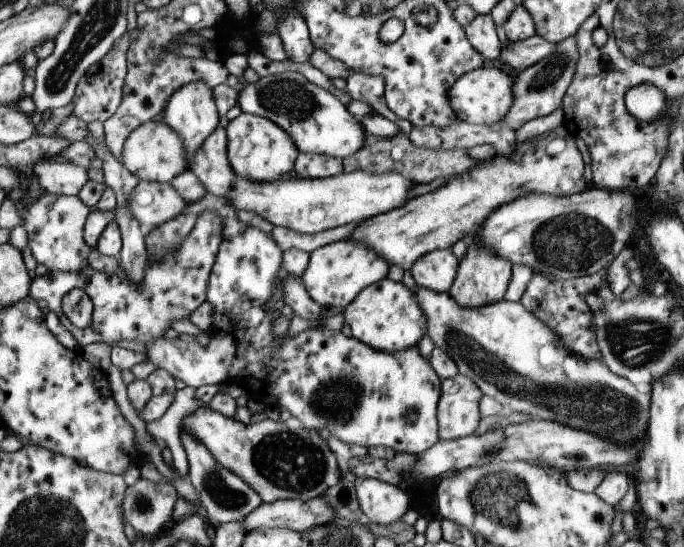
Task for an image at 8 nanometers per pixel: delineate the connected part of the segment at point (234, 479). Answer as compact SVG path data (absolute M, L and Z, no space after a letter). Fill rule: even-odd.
M180 428L180 442L186 450L188 459L187 478L192 482L194 492L198 494L198 498L200 498L200 502L206 510L206 520L212 530L221 524L243 520L263 503L258 493L251 486L248 486L239 476L218 464L216 458L210 454L210 450L202 442L198 442L194 436L184 432L184 428Z

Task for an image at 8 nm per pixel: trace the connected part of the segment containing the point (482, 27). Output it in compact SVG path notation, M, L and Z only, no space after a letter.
M476 15L476 18L464 26L464 32L470 44L486 60L500 59L501 42L497 35L492 15Z

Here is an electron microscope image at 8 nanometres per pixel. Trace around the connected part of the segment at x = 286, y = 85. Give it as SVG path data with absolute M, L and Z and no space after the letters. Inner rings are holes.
M296 71L260 77L256 84L245 83L238 92L238 105L242 113L267 118L280 126L299 152L327 153L343 159L356 154L366 142L366 133L358 118L336 96Z

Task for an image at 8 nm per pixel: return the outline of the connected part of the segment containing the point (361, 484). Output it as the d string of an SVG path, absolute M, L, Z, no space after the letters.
M372 478L353 479L365 521L392 524L408 511L408 496L399 486Z

